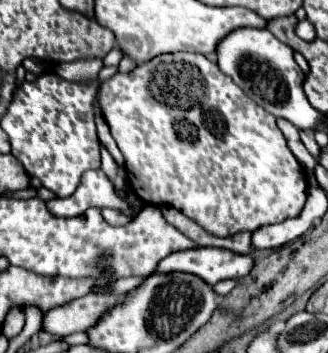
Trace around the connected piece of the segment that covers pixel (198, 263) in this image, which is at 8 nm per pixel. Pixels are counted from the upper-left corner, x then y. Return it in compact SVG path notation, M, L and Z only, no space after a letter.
M194 248L184 252L174 252L158 262L156 274L186 272L202 278L208 284L216 284L228 278L242 278L250 272L254 260L244 254L234 254L222 248Z

